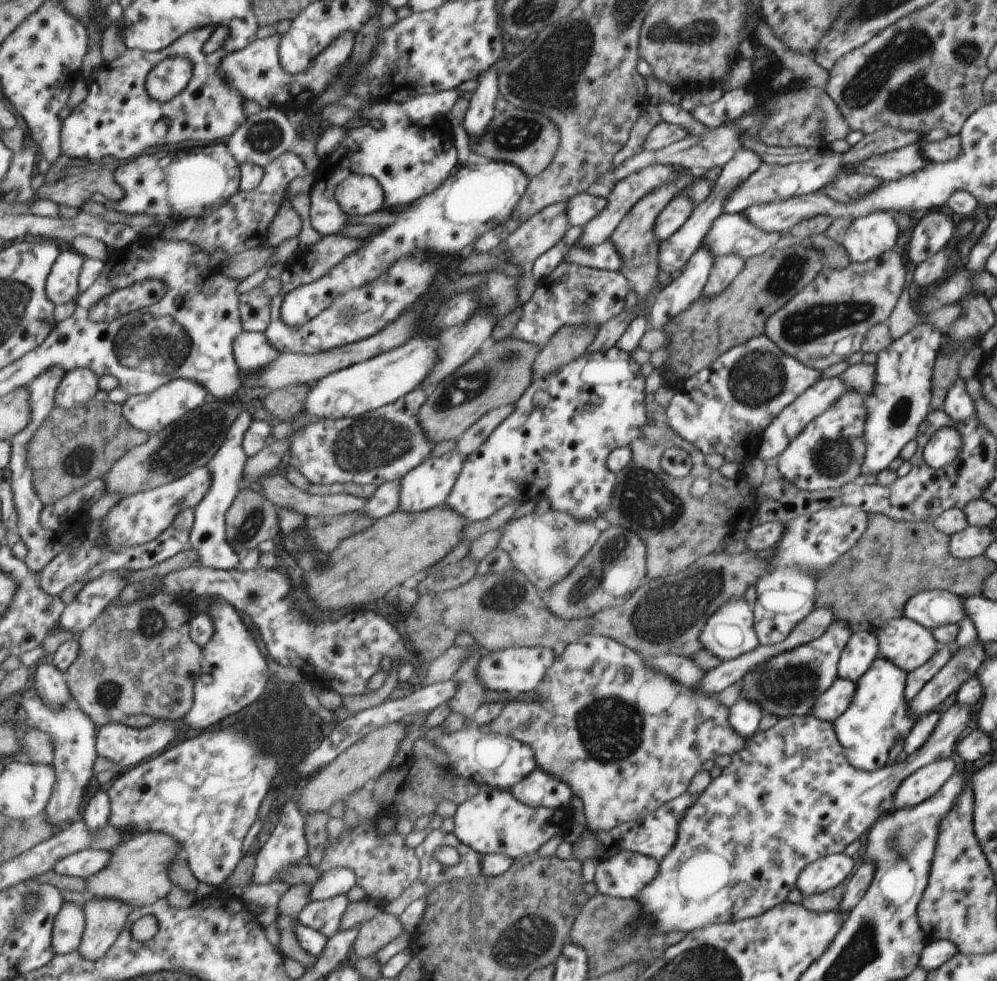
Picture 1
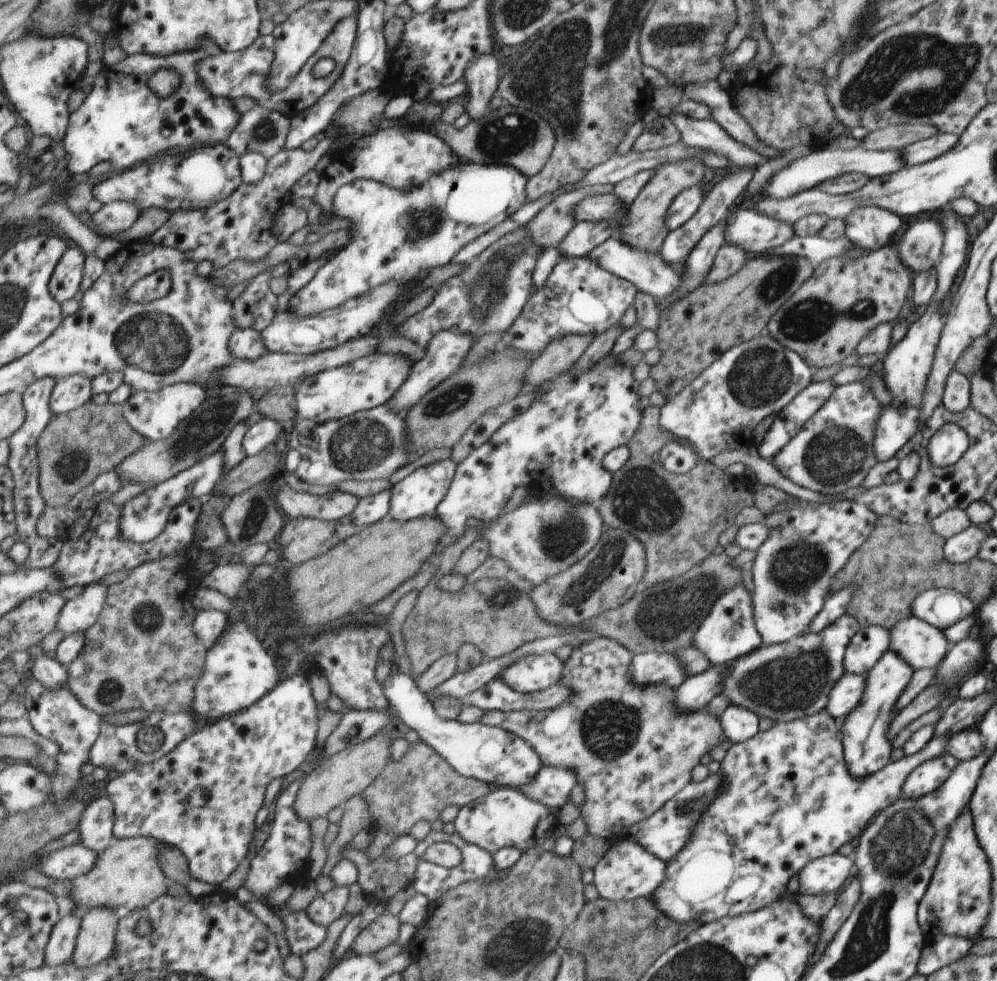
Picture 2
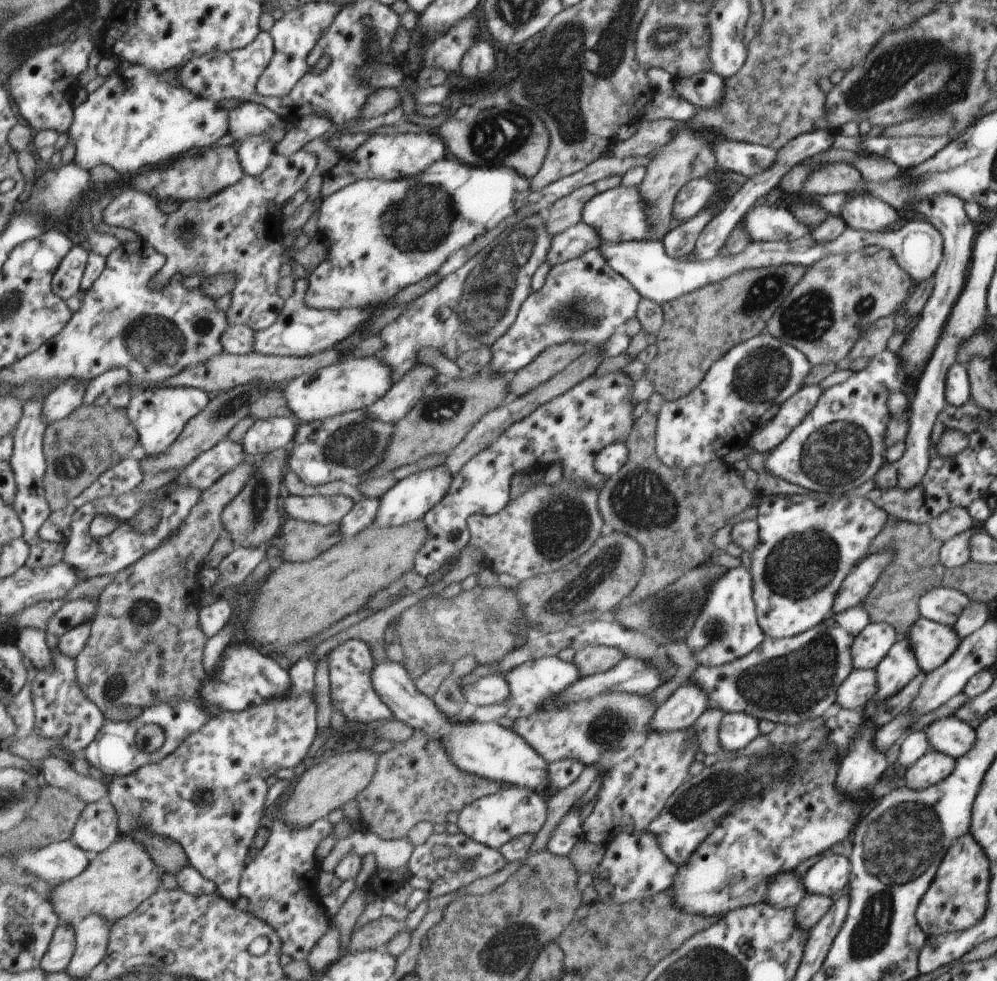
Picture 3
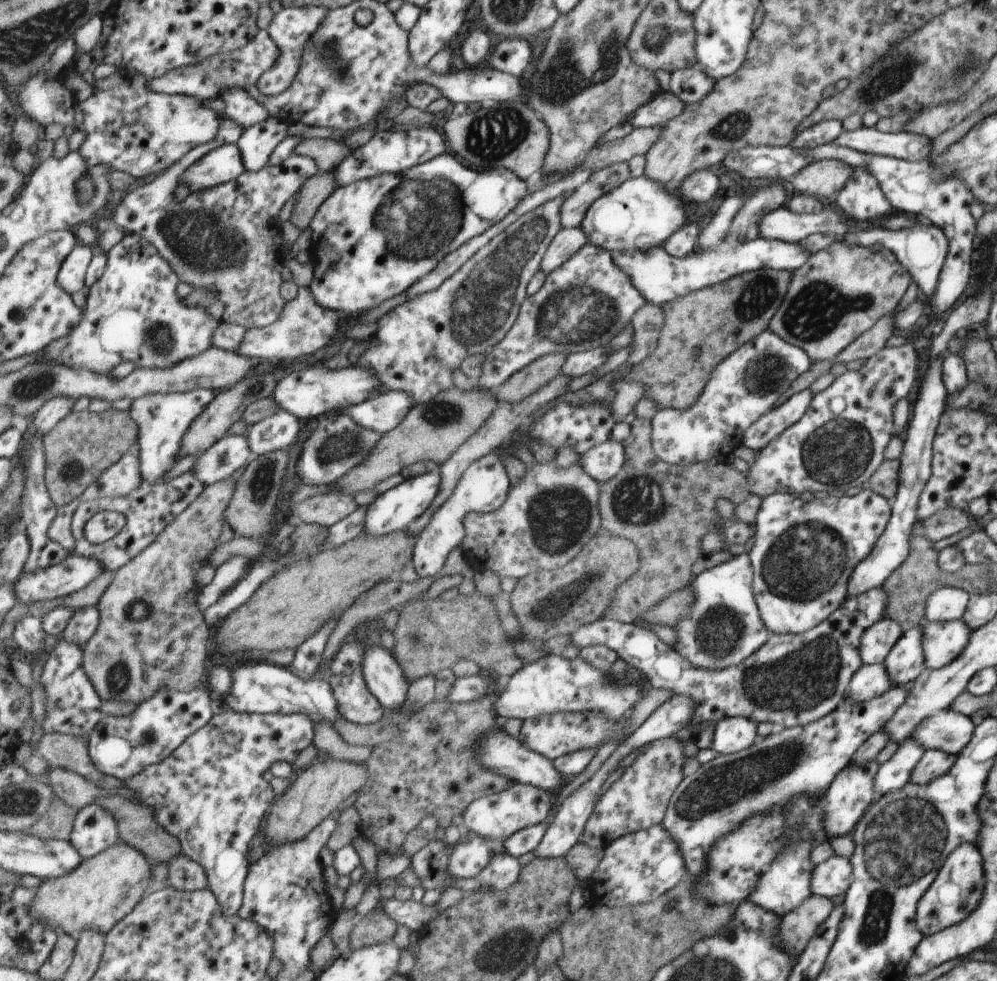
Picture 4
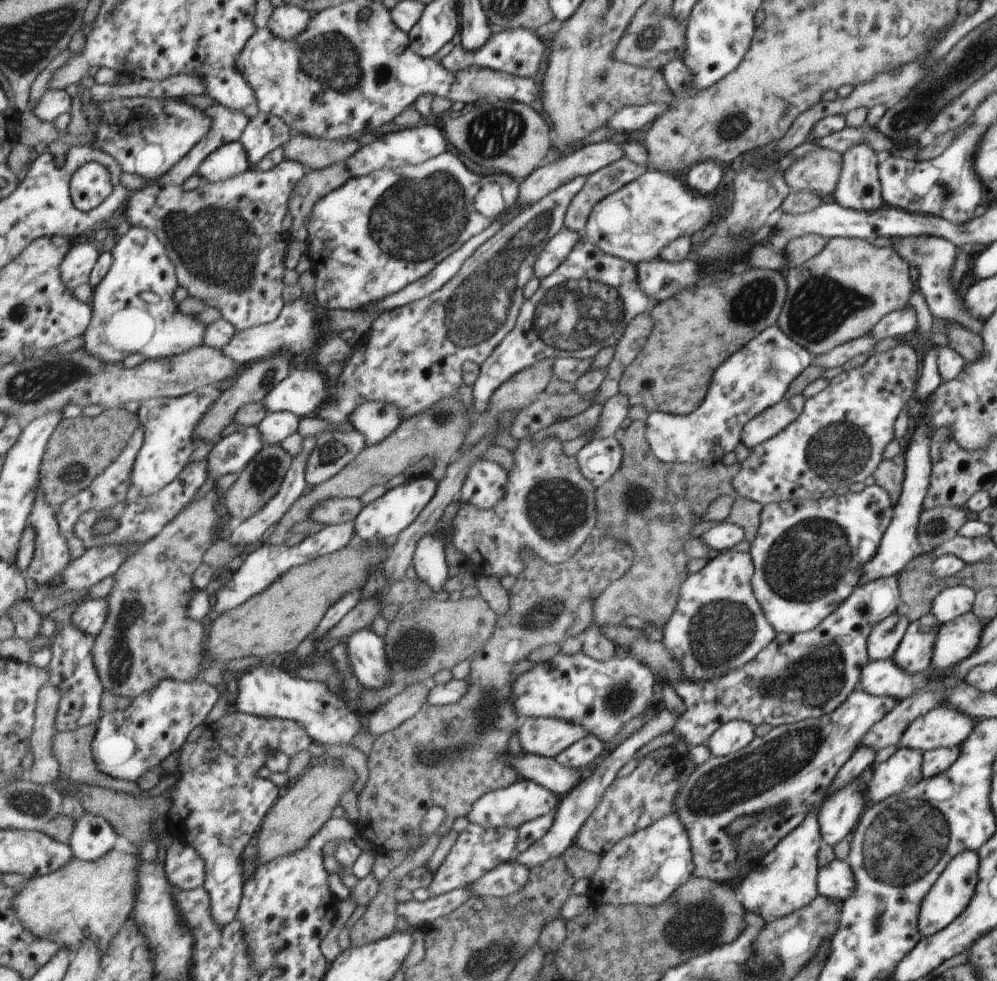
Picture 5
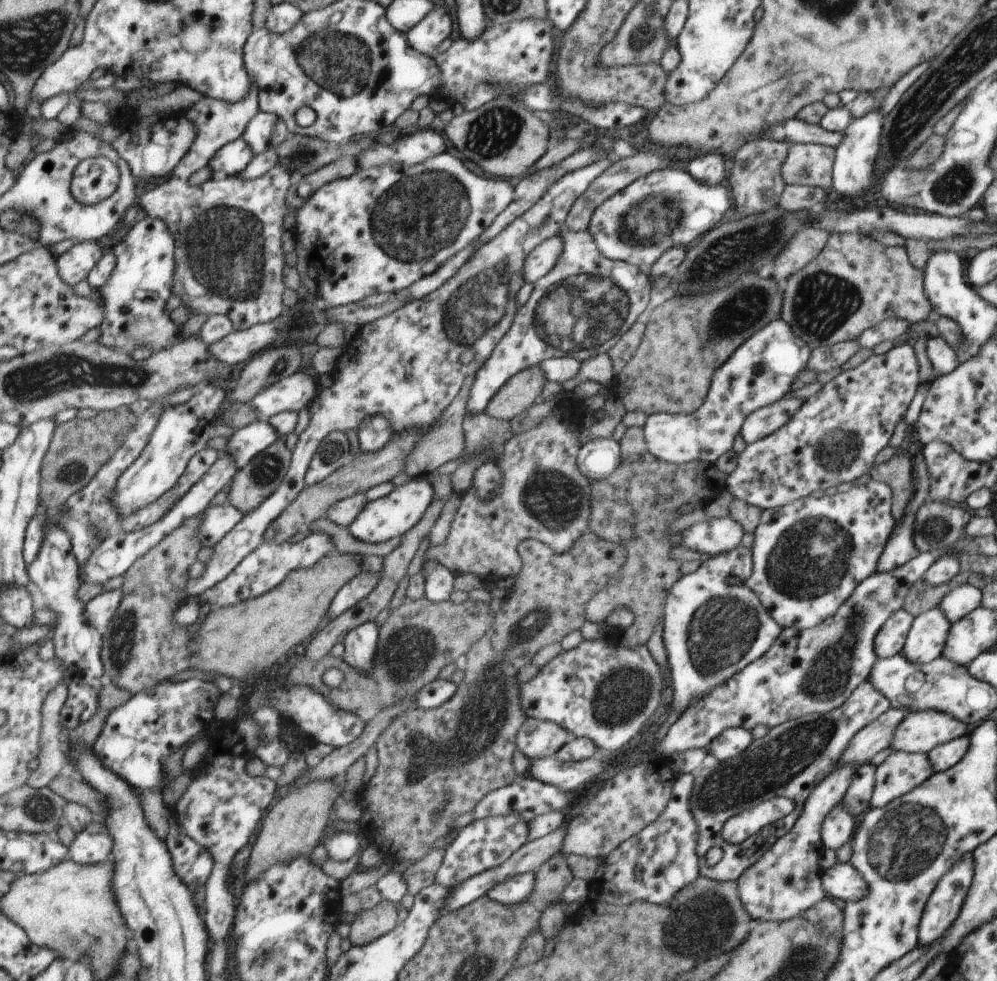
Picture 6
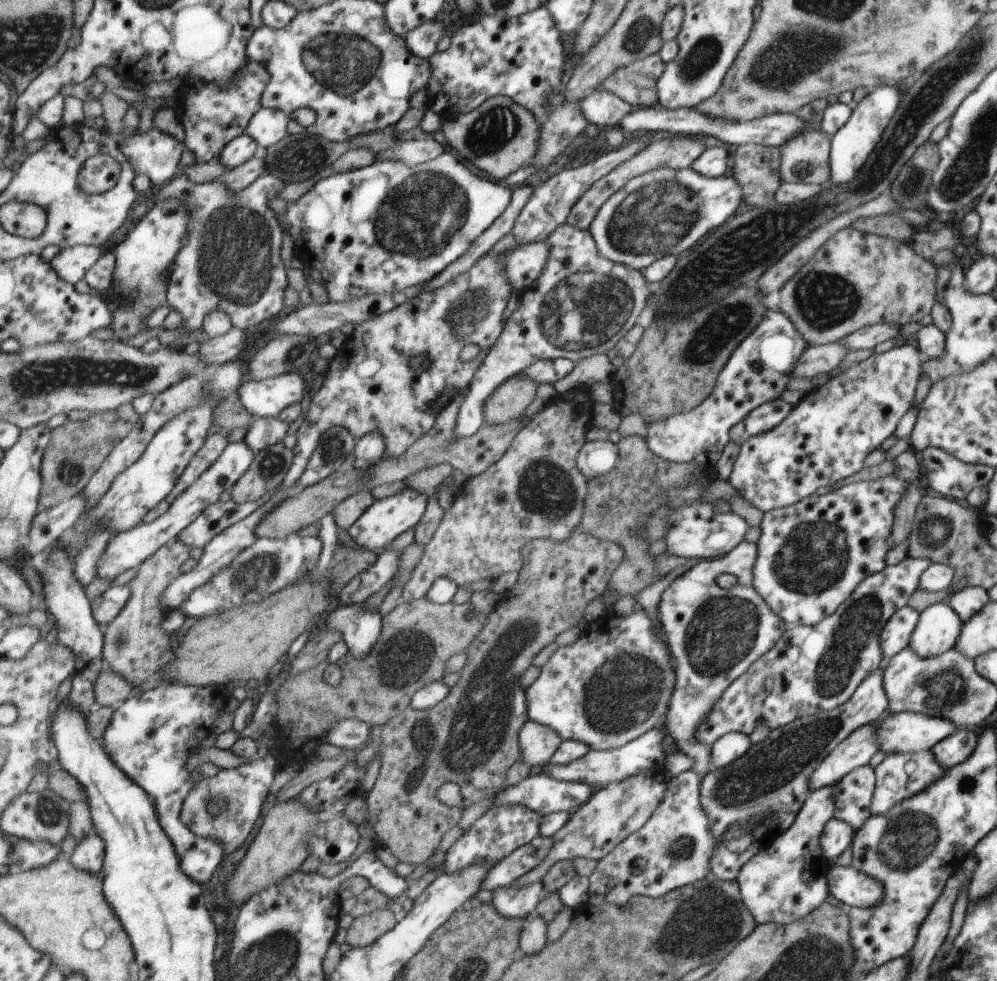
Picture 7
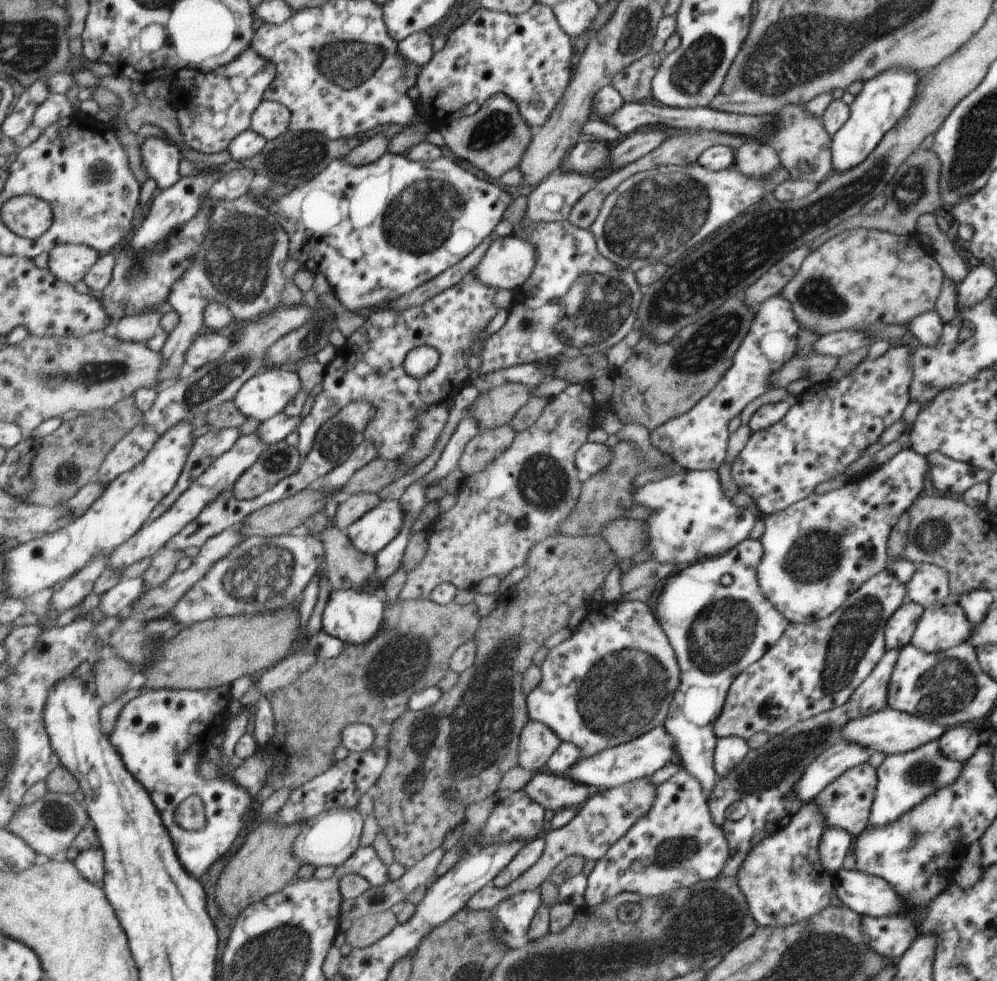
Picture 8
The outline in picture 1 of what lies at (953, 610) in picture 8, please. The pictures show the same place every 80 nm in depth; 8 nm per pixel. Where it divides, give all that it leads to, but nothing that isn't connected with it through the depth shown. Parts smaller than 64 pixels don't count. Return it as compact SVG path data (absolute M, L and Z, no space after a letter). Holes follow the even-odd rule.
M879 656L854 682L854 696L845 712L833 722L834 733L852 767L871 772L891 762L895 746L904 742L917 724L918 716L910 711L906 698L907 671Z

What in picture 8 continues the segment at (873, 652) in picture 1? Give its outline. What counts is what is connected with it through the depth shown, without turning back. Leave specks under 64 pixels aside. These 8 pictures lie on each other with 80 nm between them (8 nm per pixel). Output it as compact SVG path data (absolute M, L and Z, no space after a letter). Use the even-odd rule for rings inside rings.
M909 600L903 602L885 624L885 648L899 650L909 644L921 618L922 606Z

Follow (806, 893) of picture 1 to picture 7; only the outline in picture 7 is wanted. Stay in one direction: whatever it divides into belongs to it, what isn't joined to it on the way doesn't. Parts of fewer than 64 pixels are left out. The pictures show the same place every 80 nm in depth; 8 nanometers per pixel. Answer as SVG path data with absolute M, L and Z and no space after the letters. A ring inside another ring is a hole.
M831 864L827 867L826 885L829 894L839 900L840 905L868 909L882 904L882 886L875 879L855 870L850 864L846 867Z

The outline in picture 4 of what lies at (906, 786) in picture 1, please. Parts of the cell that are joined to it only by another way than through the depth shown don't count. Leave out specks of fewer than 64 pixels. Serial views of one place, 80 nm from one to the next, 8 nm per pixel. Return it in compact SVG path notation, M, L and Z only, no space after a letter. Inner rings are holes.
M927 749L911 774L909 782L924 785L938 776L944 775L954 763L956 755L935 749Z

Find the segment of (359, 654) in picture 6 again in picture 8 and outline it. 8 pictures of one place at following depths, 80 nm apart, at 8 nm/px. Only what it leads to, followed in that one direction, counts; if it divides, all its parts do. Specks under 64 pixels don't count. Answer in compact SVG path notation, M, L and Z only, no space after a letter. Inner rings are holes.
M355 589L331 591L328 603L322 614L321 628L331 636L344 640L351 645L365 645L377 637L384 623L386 604L382 595L362 593Z

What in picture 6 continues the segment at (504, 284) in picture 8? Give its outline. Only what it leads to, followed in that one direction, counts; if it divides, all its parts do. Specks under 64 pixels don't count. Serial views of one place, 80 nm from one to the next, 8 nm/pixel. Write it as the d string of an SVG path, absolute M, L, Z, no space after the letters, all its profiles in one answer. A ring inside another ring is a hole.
M555 234L529 253L523 274L526 282L536 283L547 276L547 271L553 268L554 262L561 254L562 244L562 236Z

